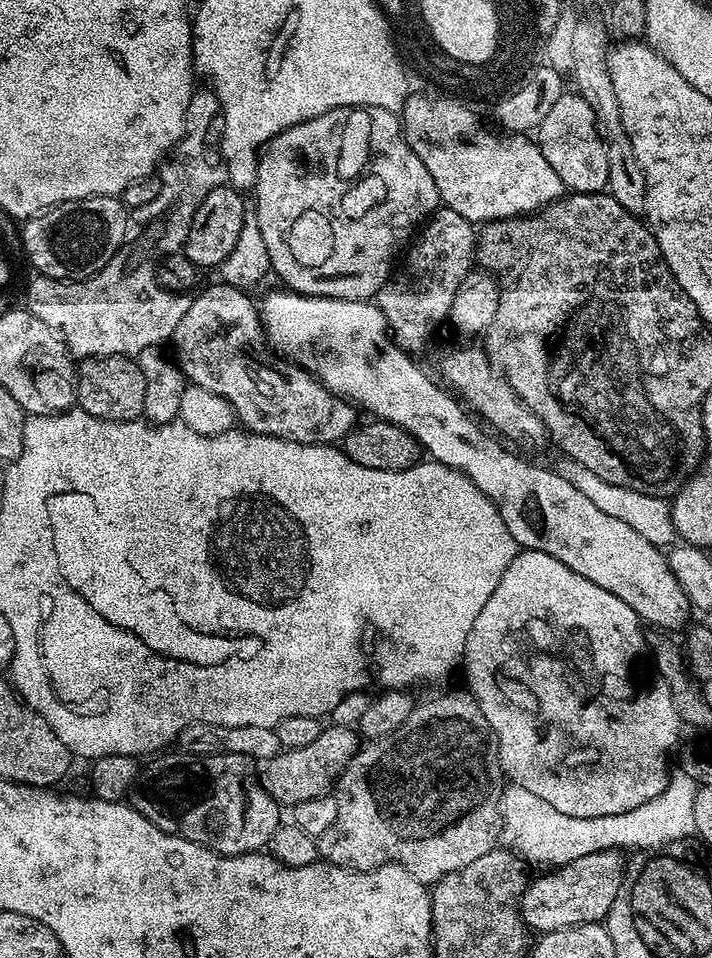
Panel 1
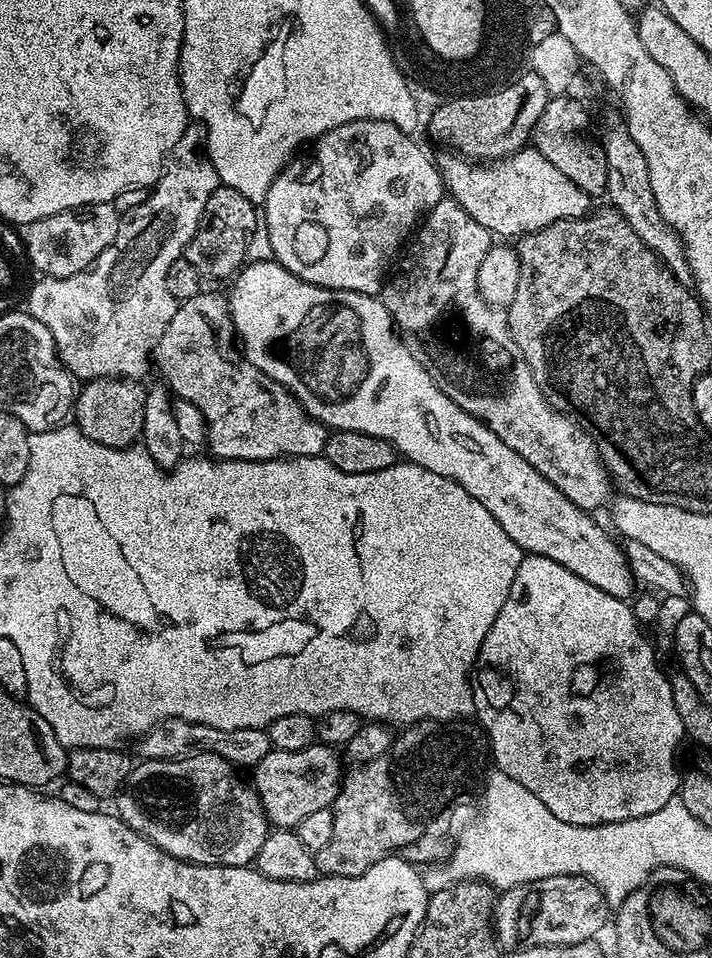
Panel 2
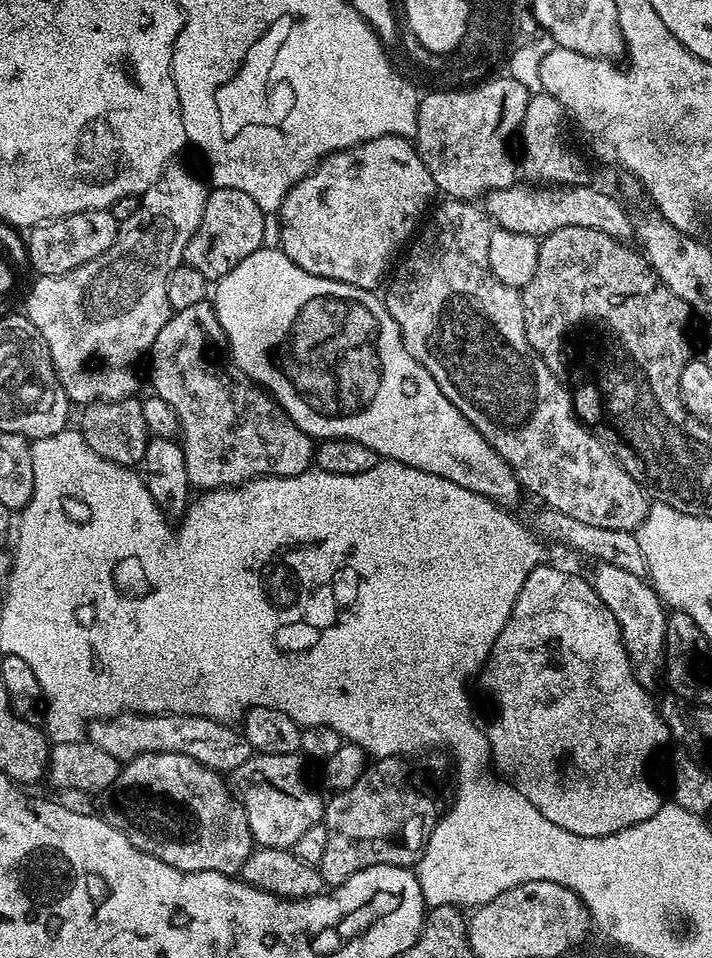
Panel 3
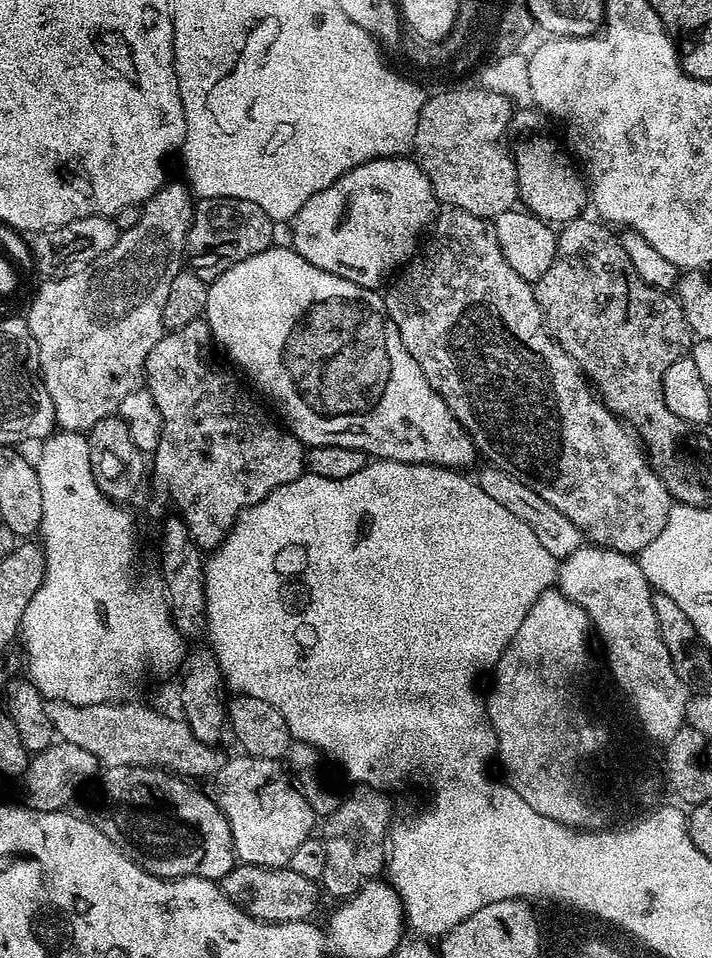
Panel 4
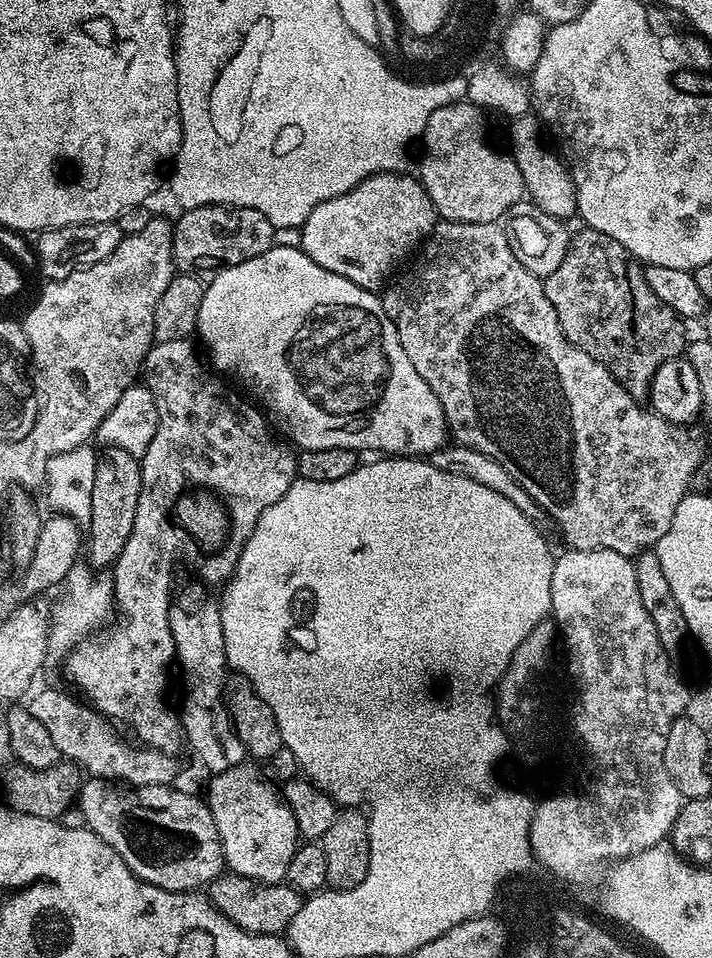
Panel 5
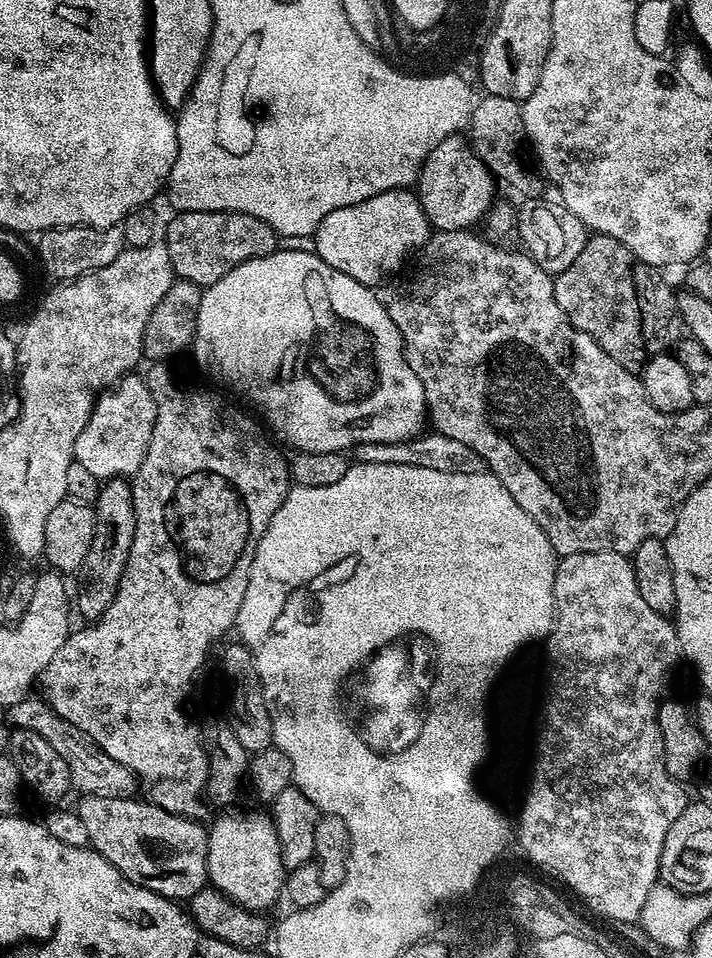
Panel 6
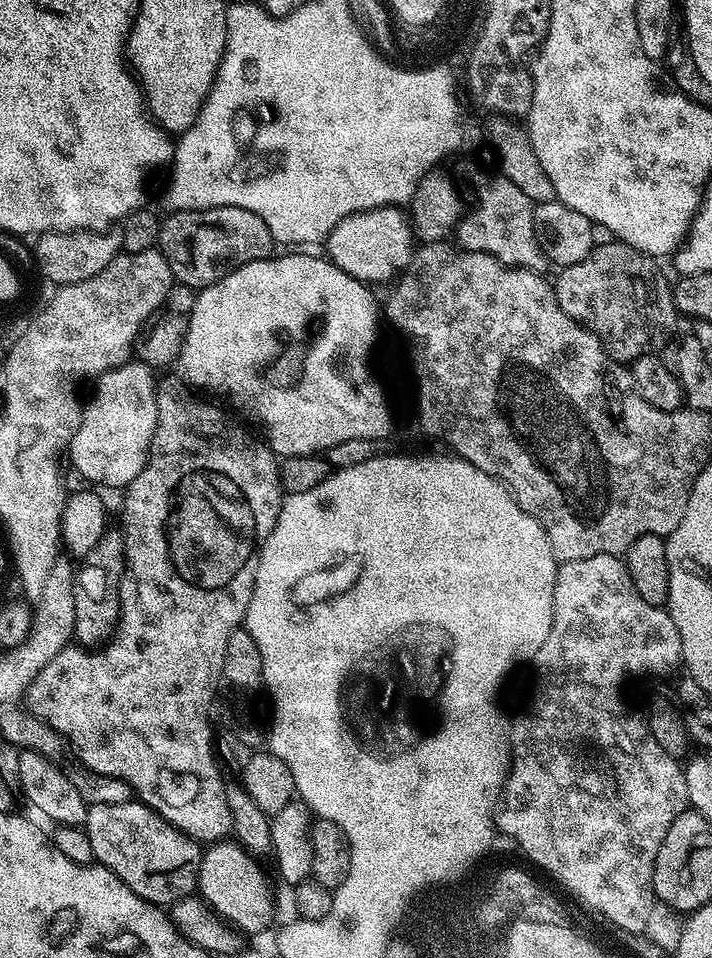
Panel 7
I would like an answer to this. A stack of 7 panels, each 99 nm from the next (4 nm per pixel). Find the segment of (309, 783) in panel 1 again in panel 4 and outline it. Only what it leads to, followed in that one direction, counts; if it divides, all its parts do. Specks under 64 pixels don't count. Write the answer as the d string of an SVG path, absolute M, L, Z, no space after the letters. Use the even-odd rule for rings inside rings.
M239 754L225 759L224 765L211 777L211 795L230 822L236 859L241 864L283 868L288 865L294 850L313 835L318 813L308 799L284 773L285 765L278 760Z

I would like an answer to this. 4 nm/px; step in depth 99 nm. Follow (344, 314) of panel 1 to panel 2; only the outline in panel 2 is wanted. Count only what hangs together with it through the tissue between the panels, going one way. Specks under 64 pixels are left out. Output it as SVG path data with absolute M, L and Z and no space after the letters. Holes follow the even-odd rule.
M272 258L249 263L241 268L234 283L236 285L232 288L232 296L230 295L232 328L240 335L240 340L244 343L243 355L254 366L258 366L258 370L262 370L262 374L274 378L274 382L278 382L286 389L304 407L306 414L313 416L319 424L323 424L329 430L338 432L350 430L358 434L374 434L374 438L382 438L394 445L397 453L407 463L417 464L426 470L431 470L433 474L442 474L442 478L450 478L454 482L458 482L458 486L462 486L462 490L466 490L466 494L470 494L470 498L478 498L478 502L482 502L482 506L486 506L486 510L490 510L490 514L494 514L498 526L502 526L502 530L506 530L506 534L519 546L521 553L550 558L550 562L558 562L558 566L566 566L566 570L578 574L578 578L590 582L590 586L598 586L598 590L606 590L606 594L619 600L628 600L633 595L634 577L627 558L624 556L623 547L619 543L616 545L604 533L603 526L596 524L595 518L592 517L595 515L591 511L574 506L574 502L570 502L570 498L566 498L566 494L562 494L562 490L558 490L558 486L554 486L554 482L546 482L546 478L542 478L542 474L538 474L538 470L534 470L534 466L530 466L530 462L526 462L526 458L522 458L522 454L510 450L510 446L506 446L506 442L502 442L502 438L498 438L498 434L494 434L494 430L490 430L478 418L466 414L466 410L462 410L462 406L458 406L449 396L442 394L442 390L434 382L434 378L430 378L430 374L420 365L418 358L414 358L414 354L410 354L410 350L400 338L400 333L396 331L396 325L392 323L392 315L389 314L379 298L367 296L361 292L314 286L310 282L290 274L290 270L286 270Z

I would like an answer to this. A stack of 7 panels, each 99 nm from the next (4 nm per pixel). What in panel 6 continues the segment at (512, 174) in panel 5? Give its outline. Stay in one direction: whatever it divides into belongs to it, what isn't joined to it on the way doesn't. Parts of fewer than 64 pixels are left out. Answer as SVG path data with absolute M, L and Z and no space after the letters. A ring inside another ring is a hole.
M457 134L438 142L424 159L418 173L420 205L429 225L435 231L471 229L485 219L497 199L497 181L486 165L479 160L475 150L463 135Z

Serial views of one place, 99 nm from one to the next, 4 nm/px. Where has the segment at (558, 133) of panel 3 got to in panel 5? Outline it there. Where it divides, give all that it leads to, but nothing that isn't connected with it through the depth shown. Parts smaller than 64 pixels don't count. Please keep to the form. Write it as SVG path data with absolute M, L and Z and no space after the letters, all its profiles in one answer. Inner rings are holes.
M527 114L524 116L519 116L516 119L513 119L511 121L511 128L510 128L510 140L512 142L512 150L510 150L511 157L517 164L522 176L523 176L523 184L524 184L524 189L525 193L527 194L527 197L531 198L531 200L535 203L533 204L539 211L546 213L548 216L552 216L556 219L563 219L563 220L568 220L570 219L569 217L572 215L574 216L577 211L576 211L576 206L577 206L577 196L576 196L576 187L573 184L572 176L568 172L568 167L567 165L561 160L561 157L555 152L554 153L550 152L543 144L542 142L542 136L540 134L540 128L542 132L542 124L541 121L532 114Z

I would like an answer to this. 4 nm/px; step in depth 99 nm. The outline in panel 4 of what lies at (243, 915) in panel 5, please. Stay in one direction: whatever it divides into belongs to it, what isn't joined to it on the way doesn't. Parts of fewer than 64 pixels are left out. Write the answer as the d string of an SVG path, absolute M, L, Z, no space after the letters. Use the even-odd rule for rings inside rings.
M237 863L230 870L230 874L223 876L218 883L226 898L230 898L230 902L237 904L246 914L271 924L309 919L320 896L322 897L322 888L317 881L305 878L302 874L294 874L294 870L287 866L267 868Z

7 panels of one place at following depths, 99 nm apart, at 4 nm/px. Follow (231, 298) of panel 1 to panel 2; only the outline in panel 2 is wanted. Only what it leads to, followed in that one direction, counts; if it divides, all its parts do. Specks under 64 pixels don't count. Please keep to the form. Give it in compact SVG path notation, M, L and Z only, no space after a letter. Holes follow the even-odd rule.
M201 290L194 298L179 301L170 326L166 326L158 346L152 351L154 368L160 371L163 381L173 397L192 402L202 410L202 418L208 427L206 448L218 460L278 460L294 456L319 456L326 446L329 429L319 424L294 397L274 378L262 374L258 366L250 363L239 351L220 344L212 328L232 328L232 310L227 299L216 292Z

